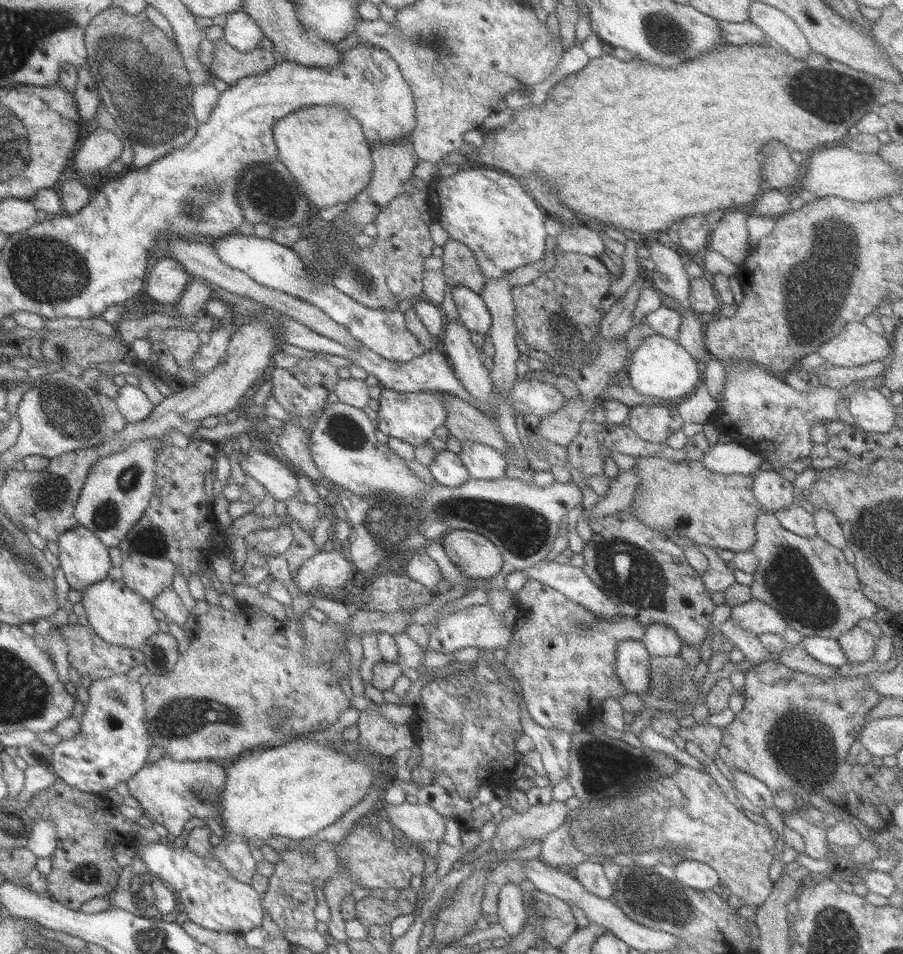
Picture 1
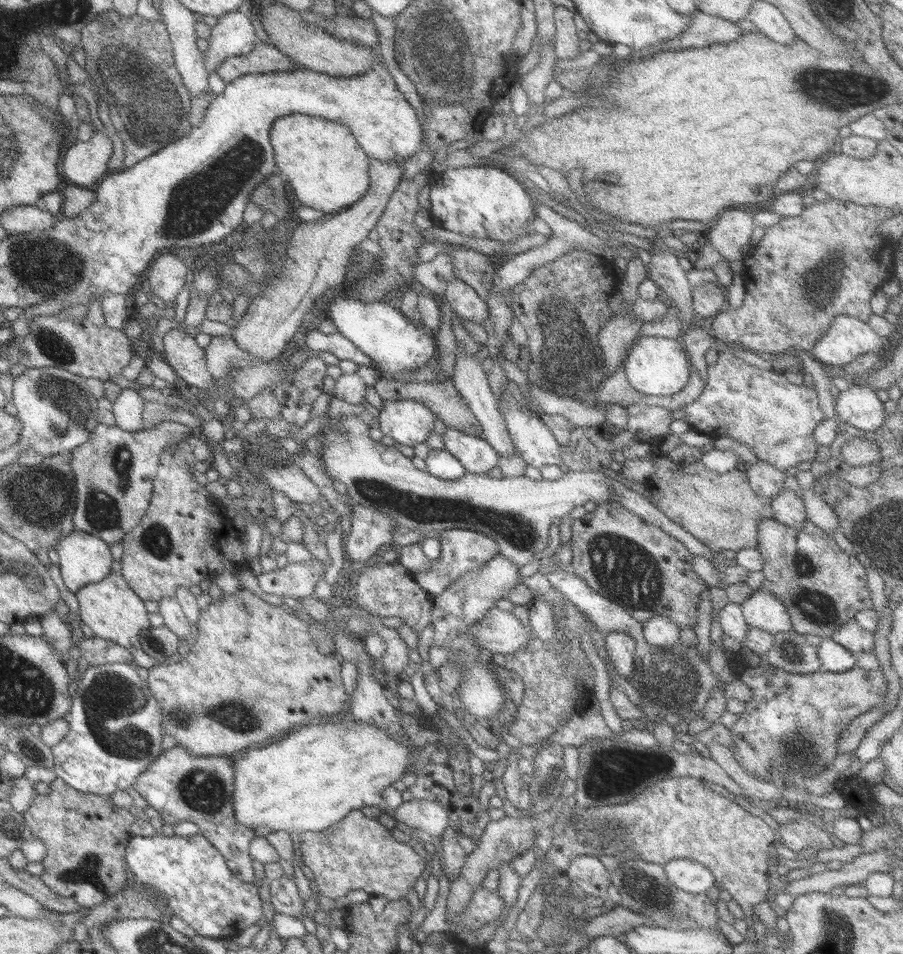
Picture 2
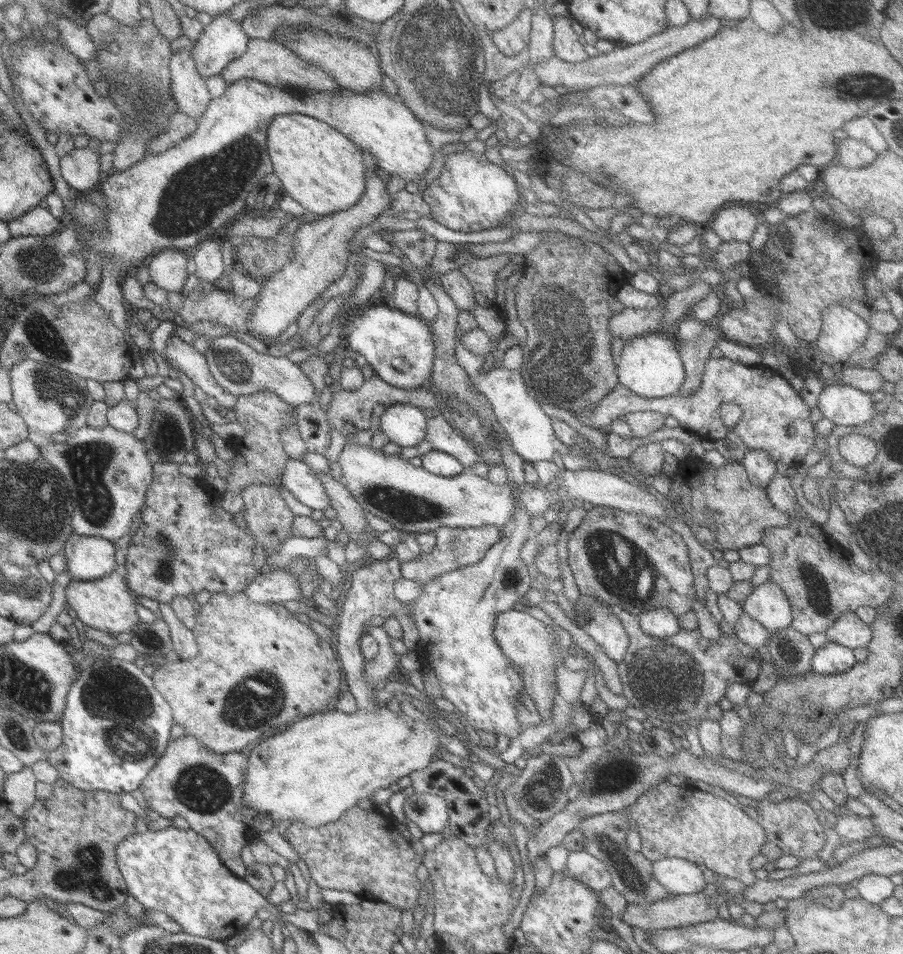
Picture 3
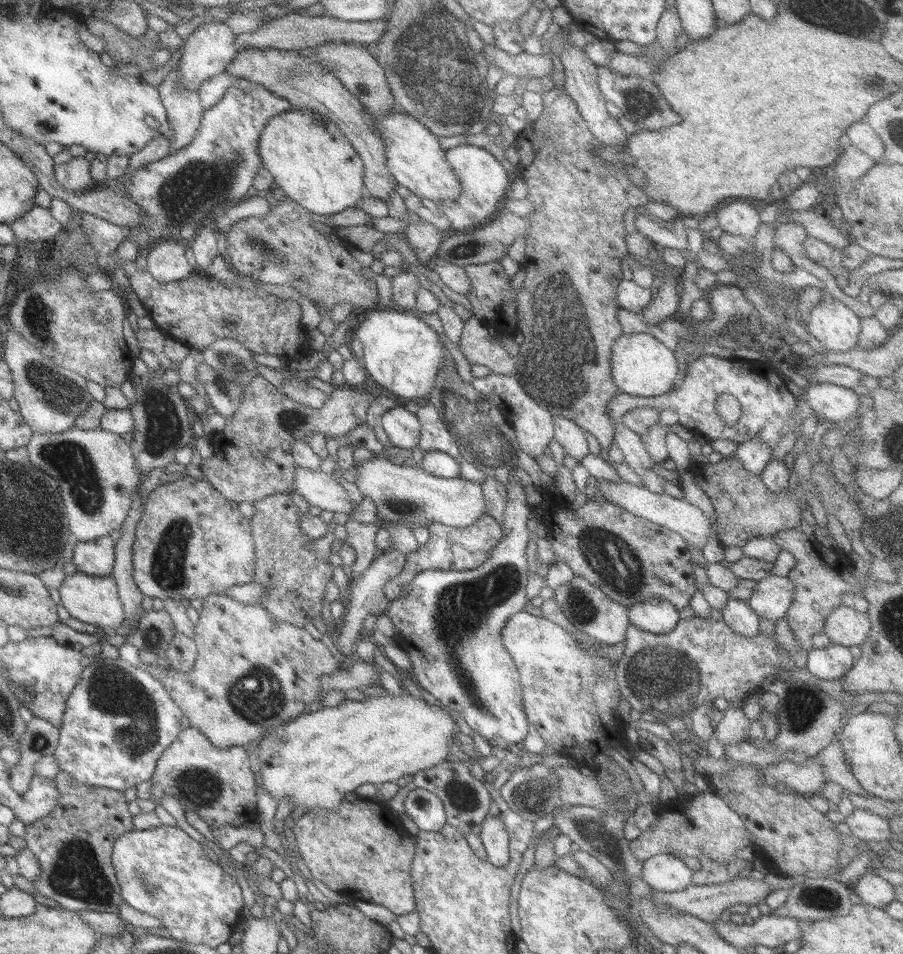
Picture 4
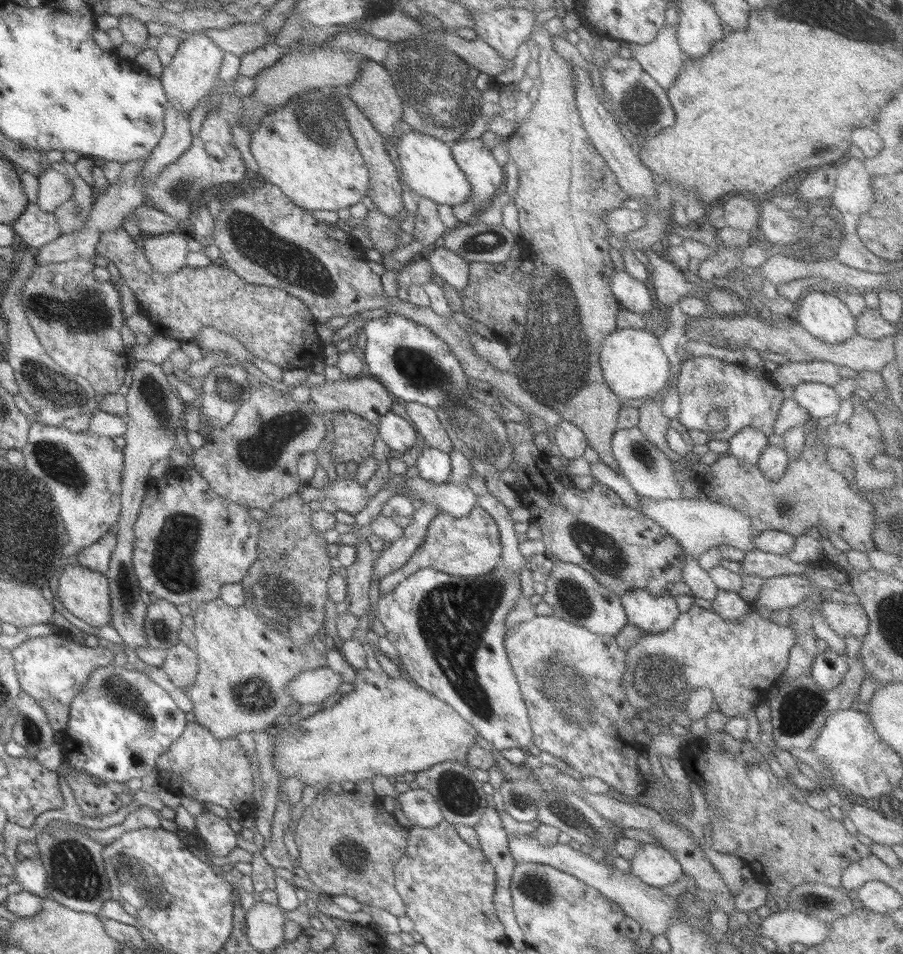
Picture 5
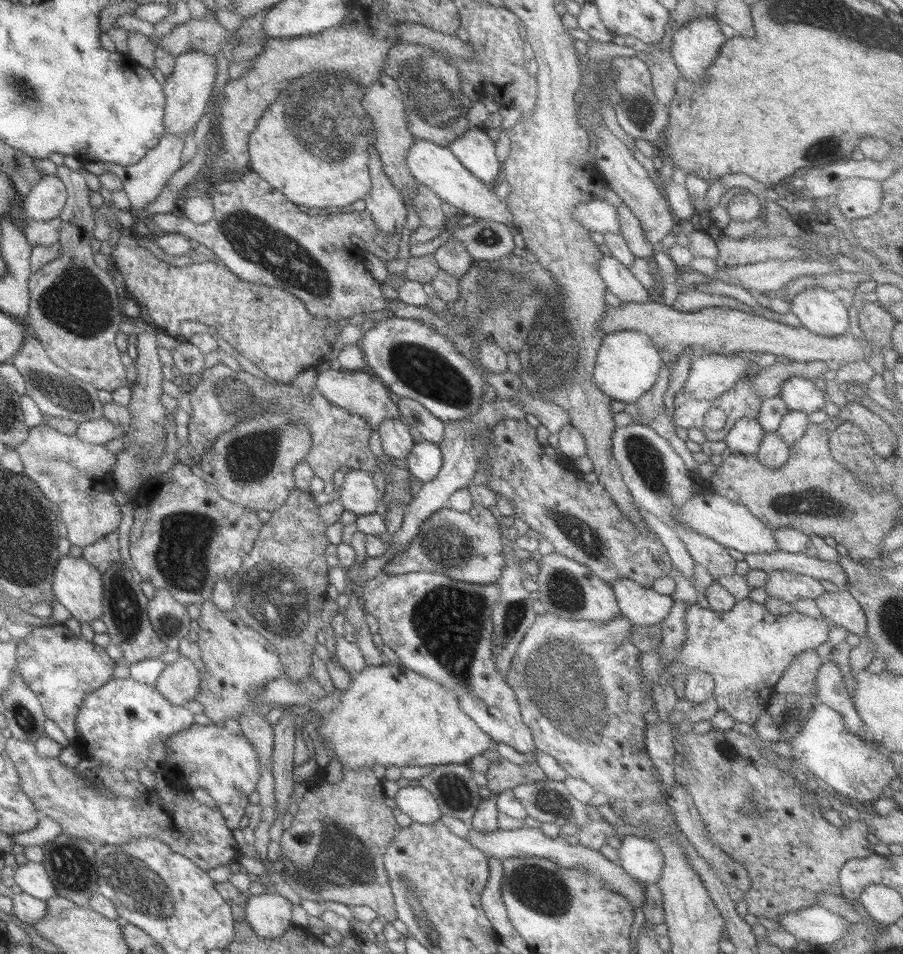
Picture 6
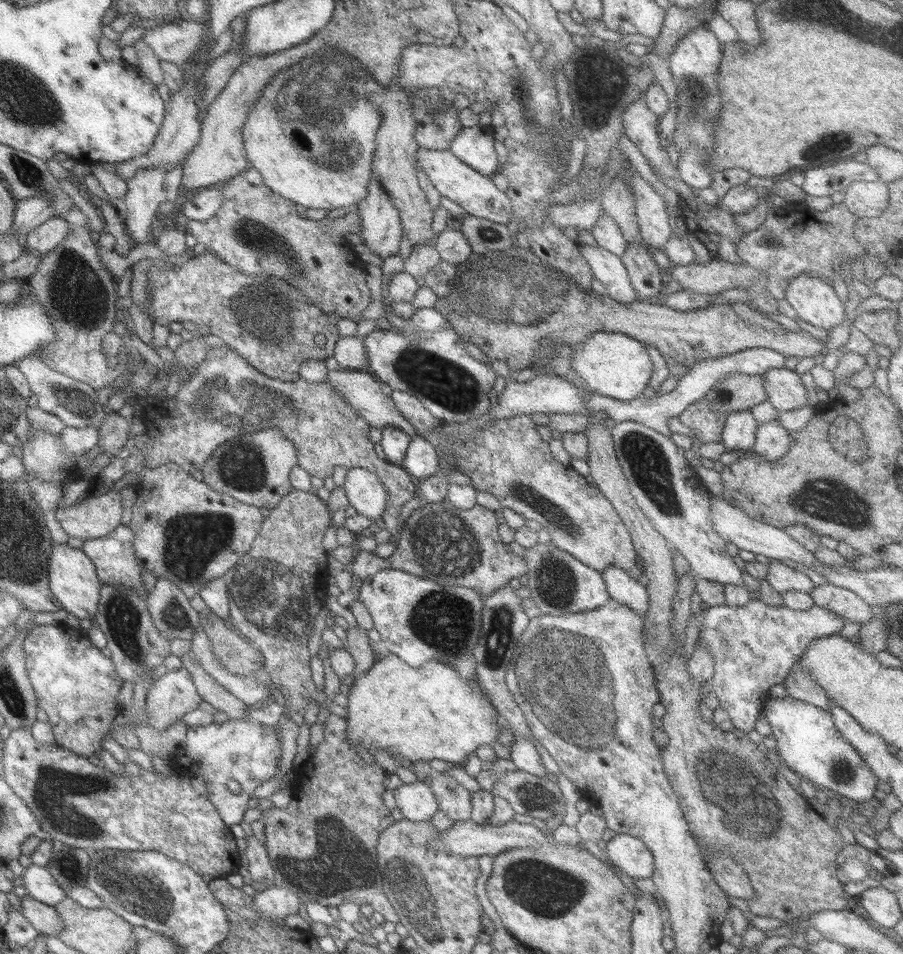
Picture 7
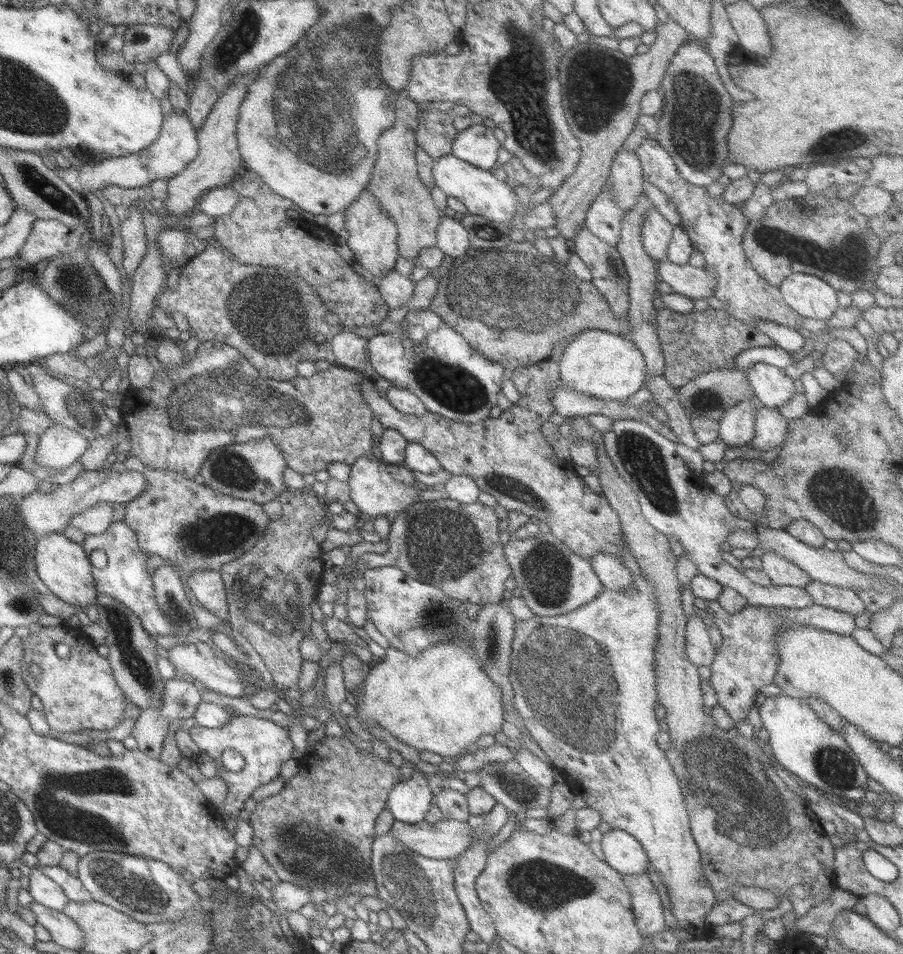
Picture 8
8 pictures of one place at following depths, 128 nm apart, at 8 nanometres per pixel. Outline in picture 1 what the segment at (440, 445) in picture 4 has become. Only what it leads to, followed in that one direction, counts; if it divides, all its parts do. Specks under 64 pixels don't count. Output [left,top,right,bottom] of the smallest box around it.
[458,442,507,480]

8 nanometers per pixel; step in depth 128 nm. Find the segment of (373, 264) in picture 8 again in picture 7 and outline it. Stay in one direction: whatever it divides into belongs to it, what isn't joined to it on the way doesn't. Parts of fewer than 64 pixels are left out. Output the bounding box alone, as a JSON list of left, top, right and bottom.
[357,177,401,260]

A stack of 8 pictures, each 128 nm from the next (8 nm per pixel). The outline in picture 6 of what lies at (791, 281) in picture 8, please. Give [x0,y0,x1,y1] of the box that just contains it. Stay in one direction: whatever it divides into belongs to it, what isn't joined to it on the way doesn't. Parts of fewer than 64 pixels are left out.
[789,284,847,337]

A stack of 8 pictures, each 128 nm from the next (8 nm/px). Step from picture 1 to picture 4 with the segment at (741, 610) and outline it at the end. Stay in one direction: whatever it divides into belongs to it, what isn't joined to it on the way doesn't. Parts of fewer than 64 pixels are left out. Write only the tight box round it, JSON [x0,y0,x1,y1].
[746,575,793,622]

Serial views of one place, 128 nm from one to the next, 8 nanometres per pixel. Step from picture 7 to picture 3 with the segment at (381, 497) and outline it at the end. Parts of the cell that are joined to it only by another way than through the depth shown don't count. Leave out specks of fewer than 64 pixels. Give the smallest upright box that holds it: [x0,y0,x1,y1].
[281,460,329,510]

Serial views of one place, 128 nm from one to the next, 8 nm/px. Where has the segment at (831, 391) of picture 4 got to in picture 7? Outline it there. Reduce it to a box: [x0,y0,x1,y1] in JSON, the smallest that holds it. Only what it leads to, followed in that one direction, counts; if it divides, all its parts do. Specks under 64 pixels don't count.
[763,367,807,411]

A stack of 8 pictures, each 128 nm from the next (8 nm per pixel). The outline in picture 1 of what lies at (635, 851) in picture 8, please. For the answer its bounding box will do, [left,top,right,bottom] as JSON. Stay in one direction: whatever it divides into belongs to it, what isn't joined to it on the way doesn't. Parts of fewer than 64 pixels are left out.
[672,860,718,891]

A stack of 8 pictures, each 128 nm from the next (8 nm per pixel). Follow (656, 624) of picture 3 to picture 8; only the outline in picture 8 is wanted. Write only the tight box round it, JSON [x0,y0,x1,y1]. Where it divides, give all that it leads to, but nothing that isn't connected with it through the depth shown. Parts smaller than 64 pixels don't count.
[589,552,631,591]

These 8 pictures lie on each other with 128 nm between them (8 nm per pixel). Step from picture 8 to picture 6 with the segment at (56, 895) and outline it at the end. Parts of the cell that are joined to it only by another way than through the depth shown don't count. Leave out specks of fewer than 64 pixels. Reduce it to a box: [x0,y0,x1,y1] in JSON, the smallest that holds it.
[12,861,56,901]

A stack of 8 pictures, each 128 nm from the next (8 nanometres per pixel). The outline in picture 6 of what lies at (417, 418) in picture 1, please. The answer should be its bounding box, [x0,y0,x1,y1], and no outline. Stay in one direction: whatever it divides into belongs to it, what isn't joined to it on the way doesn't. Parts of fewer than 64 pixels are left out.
[376,419,415,459]

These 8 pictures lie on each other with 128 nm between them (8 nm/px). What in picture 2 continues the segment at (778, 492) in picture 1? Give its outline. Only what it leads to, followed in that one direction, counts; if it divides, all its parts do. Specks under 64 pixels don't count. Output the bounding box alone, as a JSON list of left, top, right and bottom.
[744,461,785,500]

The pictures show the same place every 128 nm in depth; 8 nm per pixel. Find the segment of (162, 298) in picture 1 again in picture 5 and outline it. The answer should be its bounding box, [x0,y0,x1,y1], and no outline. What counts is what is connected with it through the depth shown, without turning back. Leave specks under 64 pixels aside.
[142,231,188,276]

